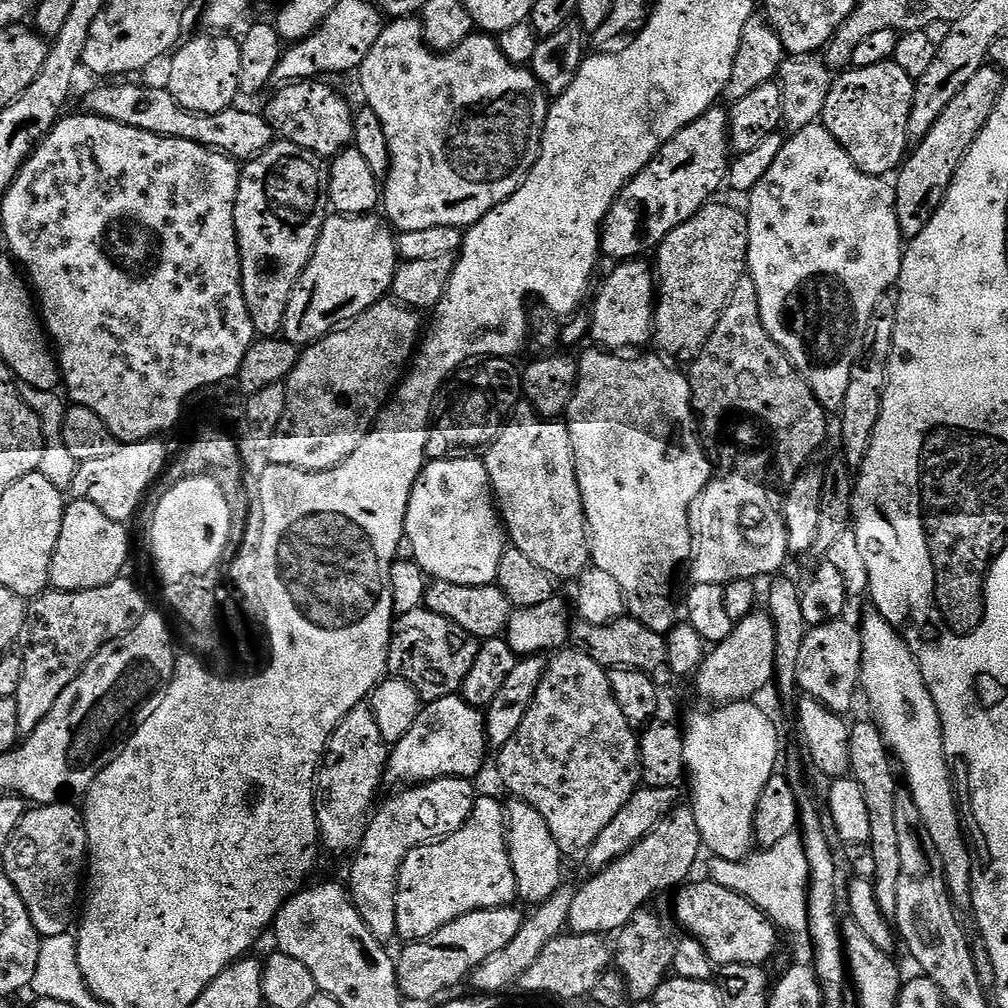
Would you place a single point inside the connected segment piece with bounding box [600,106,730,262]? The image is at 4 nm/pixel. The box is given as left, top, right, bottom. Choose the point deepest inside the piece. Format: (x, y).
(688, 169)

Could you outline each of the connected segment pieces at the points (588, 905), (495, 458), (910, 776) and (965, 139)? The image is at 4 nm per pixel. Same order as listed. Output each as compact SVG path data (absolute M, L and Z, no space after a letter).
M691 807L673 808L653 832L642 838L642 842L638 842L627 854L601 872L589 875L589 880L579 885L568 915L568 925L576 924L572 932L578 928L580 933L603 936L609 935L608 932L618 932L630 918L634 918L636 912L647 905L644 903L651 896L656 896L667 888L679 889L691 877L688 875L703 848L701 831L698 830L698 822L694 822Z
M531 410L513 415L482 459L511 547L522 550L538 570L557 581L579 578L590 564L590 537L567 423L541 418Z
M869 610L864 616L864 621L859 621L860 637L862 638L862 662L860 663L860 688L868 695L868 704L872 707L874 723L884 735L888 744L888 751L898 761L902 769L902 776L908 779L907 791L916 799L916 804L922 810L922 822L926 822L926 830L930 830L930 838L934 838L934 846L938 846L938 854L944 863L944 877L948 883L948 892L957 909L968 910L972 907L972 870L974 856L970 851L966 832L960 829L960 812L956 809L956 792L952 789L952 772L948 769L950 757L944 753L944 731L940 725L940 715L936 709L934 698L930 690L924 685L916 659L904 637L882 618L882 614Z
M985 66L954 94L954 98L946 105L946 110L938 114L938 122L930 126L926 138L922 138L915 145L916 148L902 163L894 176L896 189L896 213L900 235L905 241L911 242L915 236L922 234L924 226L940 208L941 202L946 198L948 187L952 185L954 174L966 158L974 138L986 126L990 114L994 114L994 106L1006 86L1005 73L995 66Z

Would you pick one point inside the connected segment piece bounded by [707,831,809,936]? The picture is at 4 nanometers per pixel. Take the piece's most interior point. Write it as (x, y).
(776, 880)

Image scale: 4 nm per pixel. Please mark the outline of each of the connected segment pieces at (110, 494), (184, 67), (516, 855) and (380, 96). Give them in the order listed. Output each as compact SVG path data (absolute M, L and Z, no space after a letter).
M153 438L139 440L133 444L120 444L107 458L93 458L90 462L79 462L76 465L74 482L70 489L72 500L89 500L107 514L109 518L121 522L128 519L140 508L140 499L148 492L151 484L159 481L170 460L168 448L163 439Z
M208 34L212 36L196 36L193 40L185 39L183 43L179 45L171 53L170 59L167 61L168 64L168 81L166 81L166 87L168 93L176 99L178 102L178 106L182 106L186 110L190 110L191 112L201 112L202 114L218 114L222 110L226 110L227 108L233 107L237 103L238 93L240 91L240 87L238 86L238 54L240 53L240 42L239 39L233 38L231 40L231 35L228 34Z
M512 798L509 801L506 804L508 853L516 879L516 890L519 899L524 899L528 906L543 904L544 901L552 899L554 890L562 882L562 853L546 826L546 818L542 818L542 814L534 810L534 806L530 806L525 800Z
M396 18L385 23L382 34L378 34L378 42L370 46L370 54L366 54L366 62L358 70L360 88L364 91L363 103L378 114L382 122L382 130L386 130L386 142L390 142L390 170L382 184L382 212L389 225L397 233L410 230L430 230L434 226L454 226L467 230L477 224L491 208L498 206L528 177L540 156L540 143L548 117L550 96L537 80L531 67L523 64L512 64L502 54L499 39L492 34L473 34L466 37L451 52L434 52L424 43L424 25L416 18Z

